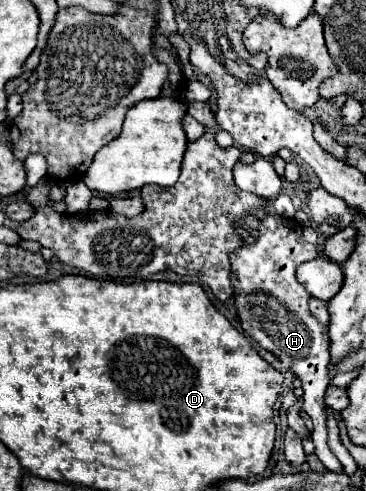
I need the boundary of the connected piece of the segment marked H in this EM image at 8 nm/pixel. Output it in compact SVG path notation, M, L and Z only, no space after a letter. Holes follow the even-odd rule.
M266 215L264 219L258 221L258 237L246 245L242 245L240 249L234 249L230 253L230 279L232 279L232 287L234 287L234 307L240 319L242 329L266 351L270 351L272 355L276 355L282 365L292 371L300 381L302 381L302 389L304 389L304 411L312 417L314 423L314 431L312 431L312 441L316 445L314 453L320 457L320 461L324 463L324 467L328 471L342 471L340 461L332 455L332 451L328 449L326 443L326 415L324 415L324 391L330 385L330 373L328 373L328 327L322 325L316 317L312 317L310 309L308 309L308 299L310 293L304 289L304 285L296 279L296 269L298 265L302 265L304 261L316 259L318 257L318 249L316 245L308 243L302 237L302 225L296 221L296 229L294 229L294 221L282 215ZM256 293L264 293L268 299L276 299L280 305L284 307L256 307L262 303L256 303Z

